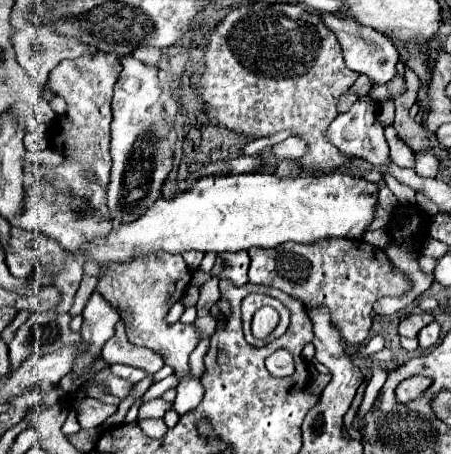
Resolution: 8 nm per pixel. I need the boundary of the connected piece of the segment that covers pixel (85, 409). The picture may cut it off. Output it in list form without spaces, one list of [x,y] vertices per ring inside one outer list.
[[[83,399],[83,403],[77,409],[77,421],[81,429],[93,429],[99,427],[115,411],[117,411],[115,405],[107,405],[99,399]]]

